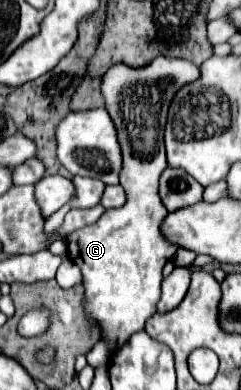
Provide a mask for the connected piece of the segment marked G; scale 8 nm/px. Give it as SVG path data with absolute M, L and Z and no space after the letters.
M155 58L155 62L143 70L131 70L129 66L119 64L103 76L101 90L105 108L111 118L115 118L119 142L123 146L125 164L121 184L127 190L127 206L107 210L99 222L69 234L66 245L68 257L83 272L87 316L101 324L103 338L109 340L111 352L115 352L133 332L143 330L147 318L155 314L155 302L161 294L161 270L179 248L163 234L163 220L169 212L203 200L205 188L191 174L181 168L167 168L163 146L163 126L169 102L175 96L175 90L193 82L193 78L199 78L199 68L181 58Z

